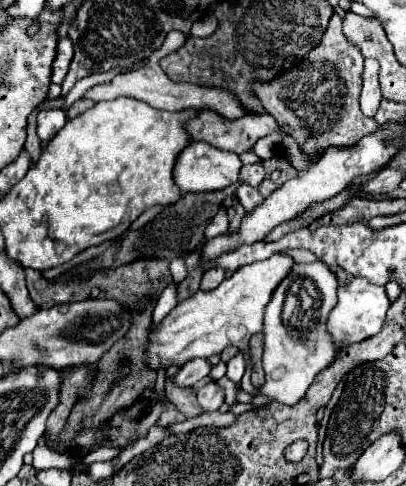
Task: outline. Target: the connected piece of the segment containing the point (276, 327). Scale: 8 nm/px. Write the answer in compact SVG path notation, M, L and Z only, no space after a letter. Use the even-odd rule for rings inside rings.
M321 261L309 265L297 263L291 275L287 275L287 279L275 289L271 303L265 307L265 323L263 323L265 385L257 389L261 395L285 405L295 405L305 395L313 379L337 359L341 347L337 347L331 333L327 331L327 319L335 307L335 301L337 301L337 279L329 271L329 267ZM289 293L297 295L299 299L297 315L301 317L301 325L285 325L283 321L283 303ZM271 363L283 363L287 367Z

